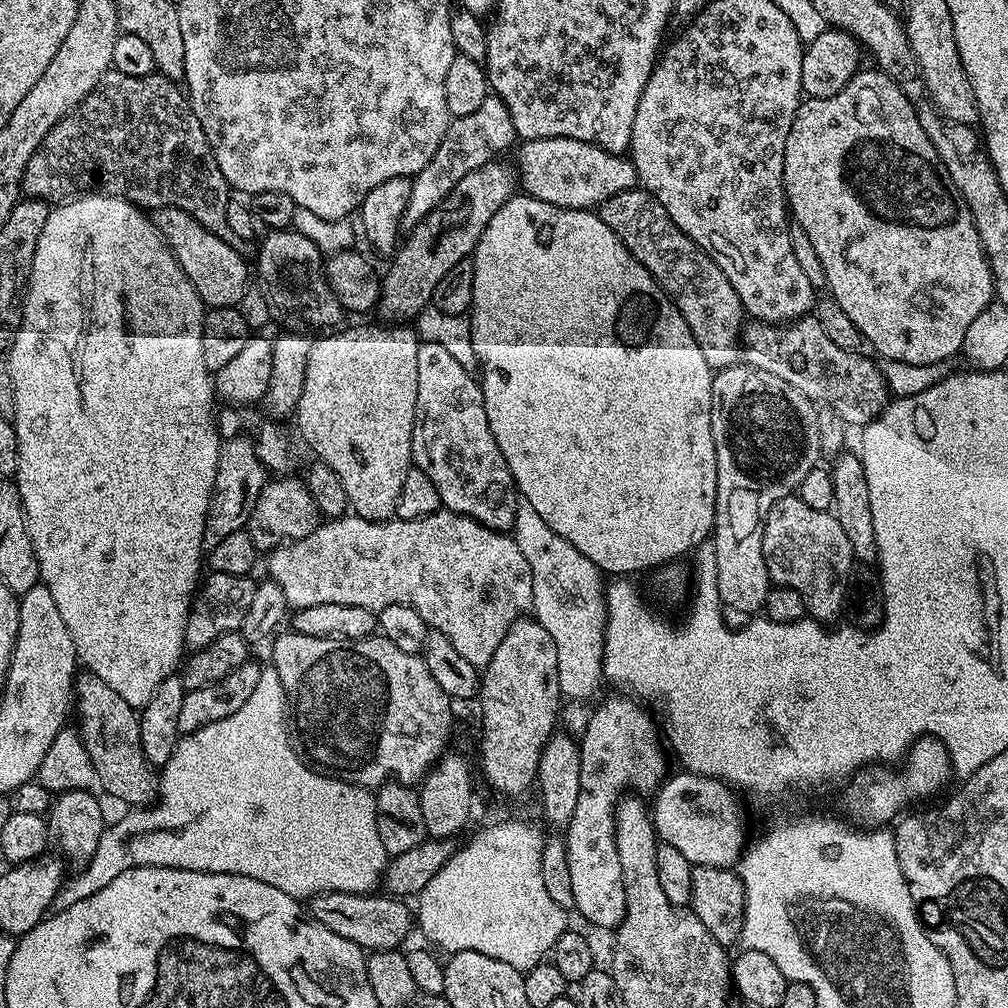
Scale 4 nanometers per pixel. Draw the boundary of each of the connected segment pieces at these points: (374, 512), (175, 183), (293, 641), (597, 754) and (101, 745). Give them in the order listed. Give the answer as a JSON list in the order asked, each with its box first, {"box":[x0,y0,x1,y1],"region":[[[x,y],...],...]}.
[{"box":[294,324,422,520],"region":[[[360,324],[357,328],[341,327],[321,335],[324,336],[321,340],[311,341],[310,354],[306,358],[306,378],[302,382],[302,398],[298,398],[294,421],[301,438],[312,444],[322,463],[338,474],[342,487],[346,489],[351,511],[367,520],[390,520],[396,515],[402,482],[406,482],[406,474],[413,467],[412,435],[418,402],[418,350],[422,341],[415,327],[376,324]]]},{"box":[20,70,248,253],"region":[[[115,70],[105,72],[93,92],[55,124],[32,155],[20,183],[23,195],[45,202],[67,202],[77,194],[99,189],[109,196],[123,196],[141,210],[163,207],[186,210],[210,234],[218,234],[236,252],[247,253],[248,244],[244,241],[247,239],[226,226],[225,201],[220,200],[220,162],[210,133],[201,113],[192,109],[180,87],[177,81],[167,80],[163,74],[130,78]]]},{"box":[271,631,454,790],"region":[[[284,631],[271,641],[271,667],[282,678],[282,690],[288,699],[290,732],[303,759],[317,769],[339,774],[360,788],[378,790],[392,781],[419,785],[433,764],[445,755],[447,748],[444,747],[452,736],[454,707],[452,697],[434,682],[434,674],[430,674],[423,655],[406,654],[406,650],[398,650],[394,642],[379,634],[346,640]]]},{"box":[562,694,670,930],"region":[[[624,694],[616,695],[620,696],[612,696],[591,709],[589,724],[579,737],[581,793],[578,794],[578,804],[574,809],[573,817],[570,818],[562,836],[565,842],[566,860],[570,868],[571,889],[576,903],[575,911],[581,912],[594,927],[609,928],[609,930],[619,928],[626,914],[626,890],[622,886],[622,865],[618,863],[616,845],[616,802],[629,790],[636,794],[655,793],[670,772],[668,760],[664,757],[665,745],[662,743],[662,732],[657,721],[656,724],[652,721],[652,716],[644,709],[647,707],[643,703]]]},{"box":[74,670,158,806],"region":[[[84,670],[77,675],[74,685],[74,716],[80,719],[78,731],[90,754],[90,762],[94,762],[99,787],[104,787],[114,799],[128,804],[124,806],[147,806],[153,803],[158,796],[158,776],[153,765],[140,753],[140,717],[137,709],[132,708],[130,702],[125,702],[114,690],[110,690],[102,678]]]}]

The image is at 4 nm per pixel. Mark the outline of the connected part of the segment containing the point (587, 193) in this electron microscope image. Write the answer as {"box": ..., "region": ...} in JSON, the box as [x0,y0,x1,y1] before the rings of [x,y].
{"box":[514,138,638,210],"region":[[[538,138],[523,141],[515,152],[514,167],[523,191],[554,206],[596,210],[606,198],[614,198],[614,194],[622,194],[638,184],[636,168],[627,155],[607,152],[590,142]]]}

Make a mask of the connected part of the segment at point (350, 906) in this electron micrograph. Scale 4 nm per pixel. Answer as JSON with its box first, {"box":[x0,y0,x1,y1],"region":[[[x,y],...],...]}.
{"box":[311,892,414,953],"region":[[[321,892],[319,896],[311,897],[311,919],[326,926],[326,930],[330,930],[333,936],[350,938],[350,942],[369,953],[397,951],[401,947],[399,944],[407,938],[408,931],[414,928],[413,909],[409,905],[407,908],[403,899],[391,894],[376,895],[362,892]]]}

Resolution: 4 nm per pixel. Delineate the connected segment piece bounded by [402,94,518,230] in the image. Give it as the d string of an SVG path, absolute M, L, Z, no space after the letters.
M489 94L486 102L482 102L482 106L474 110L474 114L455 117L454 130L449 130L442 138L438 150L434 150L434 158L426 162L421 172L411 177L410 202L406 202L406 210L402 213L405 229L411 230L435 208L441 207L459 180L466 178L466 174L493 163L499 157L496 156L499 152L506 151L508 147L511 149L517 140L514 118L510 118L506 102L498 95Z

